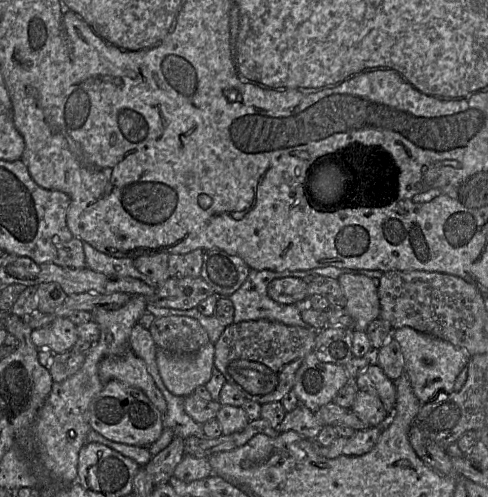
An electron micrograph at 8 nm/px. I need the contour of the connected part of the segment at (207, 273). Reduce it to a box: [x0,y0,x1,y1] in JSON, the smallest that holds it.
[200,249,249,296]

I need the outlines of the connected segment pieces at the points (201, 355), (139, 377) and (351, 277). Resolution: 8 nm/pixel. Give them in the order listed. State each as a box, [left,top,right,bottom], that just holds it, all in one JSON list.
[[156,342,215,397],[98,349,167,415],[337,273,380,331]]

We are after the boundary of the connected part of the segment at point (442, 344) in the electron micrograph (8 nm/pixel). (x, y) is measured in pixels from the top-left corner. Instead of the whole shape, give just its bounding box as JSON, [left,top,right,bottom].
[392,327,472,404]

